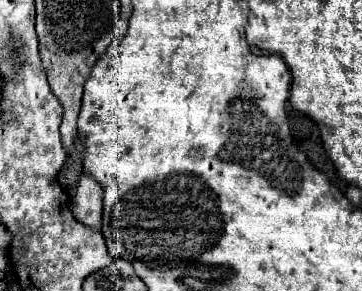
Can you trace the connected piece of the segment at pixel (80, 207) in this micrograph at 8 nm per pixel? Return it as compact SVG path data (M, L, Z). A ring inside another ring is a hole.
M81 172L77 194L71 198L73 216L91 228L101 228L101 210L103 210L103 188L97 180Z

